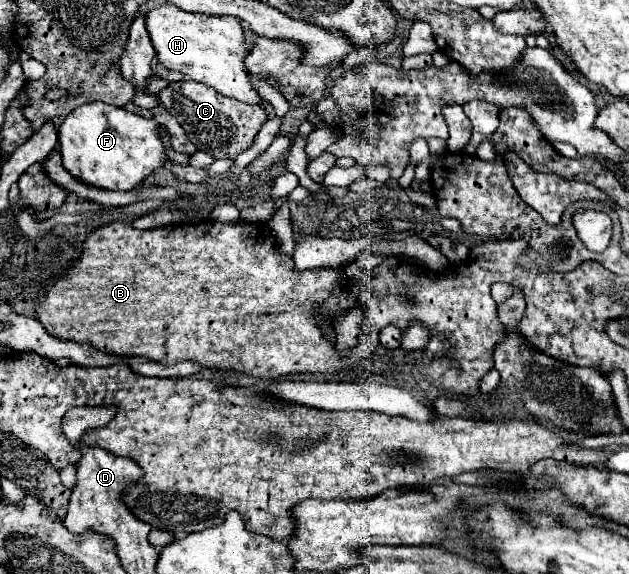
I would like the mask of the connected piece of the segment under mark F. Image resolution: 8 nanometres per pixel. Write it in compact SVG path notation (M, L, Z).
M90 102L72 110L60 124L58 144L62 164L74 178L110 190L134 188L144 176L162 168L169 160L158 136L156 120L104 102Z

